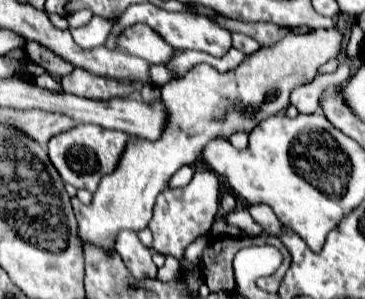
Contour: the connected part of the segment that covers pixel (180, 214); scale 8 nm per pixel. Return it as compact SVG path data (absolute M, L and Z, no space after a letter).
M194 173L192 181L180 189L164 189L154 205L150 231L154 235L154 249L162 255L174 255L182 259L184 249L202 233L206 233L218 213L218 179L214 173Z

